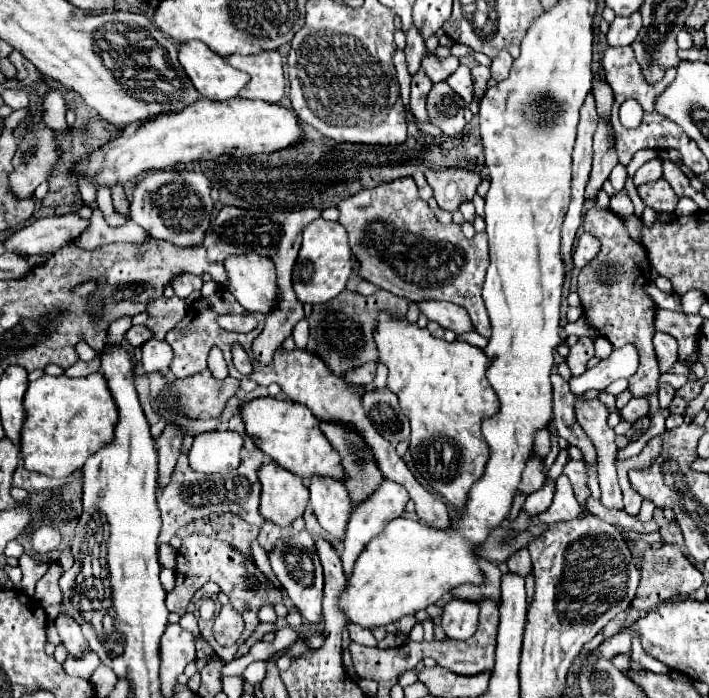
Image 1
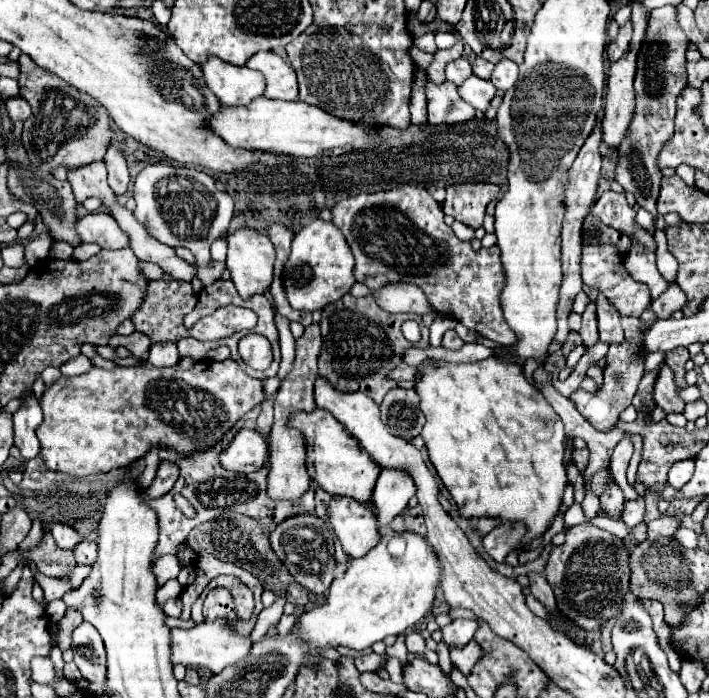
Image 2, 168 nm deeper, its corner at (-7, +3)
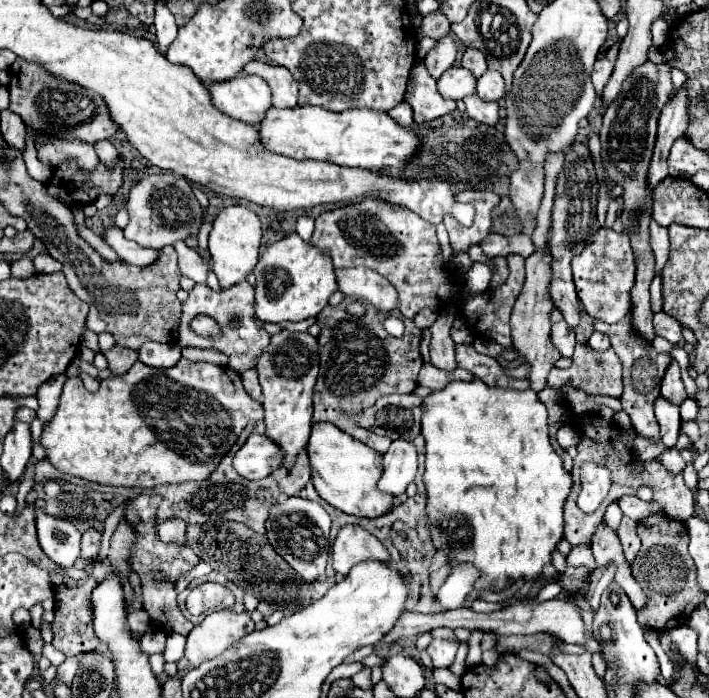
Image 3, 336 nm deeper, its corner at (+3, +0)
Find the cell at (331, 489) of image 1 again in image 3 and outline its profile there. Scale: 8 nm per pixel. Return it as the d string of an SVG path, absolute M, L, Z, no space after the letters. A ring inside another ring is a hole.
M344 525L338 531L336 541L332 545L334 571L346 575L350 567L366 559L388 561L390 555L386 547L380 543L380 539L374 537L370 531L362 529L360 525Z

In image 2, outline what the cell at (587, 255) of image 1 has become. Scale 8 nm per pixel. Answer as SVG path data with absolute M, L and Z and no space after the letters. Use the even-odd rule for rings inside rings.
M602 244L602 246L584 246L582 248L582 282L590 288L596 288L600 294L608 298L608 302L622 314L622 316L640 316L642 310L650 304L650 292L648 286L642 282L636 282L628 270L624 268L626 254L622 254L616 246L612 244Z

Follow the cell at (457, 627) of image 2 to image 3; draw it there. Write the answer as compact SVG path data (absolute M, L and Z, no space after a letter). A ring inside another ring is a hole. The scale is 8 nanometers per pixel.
M432 639L432 643L428 645L432 665L434 667L448 667L456 657L458 647L460 647L458 639Z

